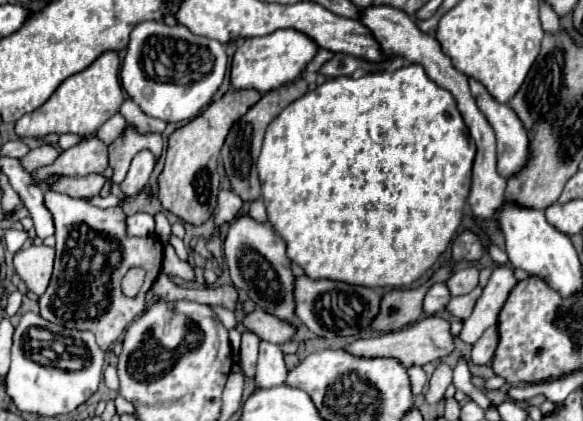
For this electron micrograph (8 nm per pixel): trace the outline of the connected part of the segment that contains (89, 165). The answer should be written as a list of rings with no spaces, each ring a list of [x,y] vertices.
[[[85,134],[85,136],[81,136],[81,140],[73,148],[63,150],[61,156],[51,166],[43,166],[43,168],[35,170],[33,178],[37,182],[41,182],[43,178],[47,178],[51,174],[57,174],[57,176],[85,176],[85,174],[93,174],[93,172],[105,172],[107,166],[109,166],[107,164],[107,144],[101,142],[97,138],[97,134]]]

